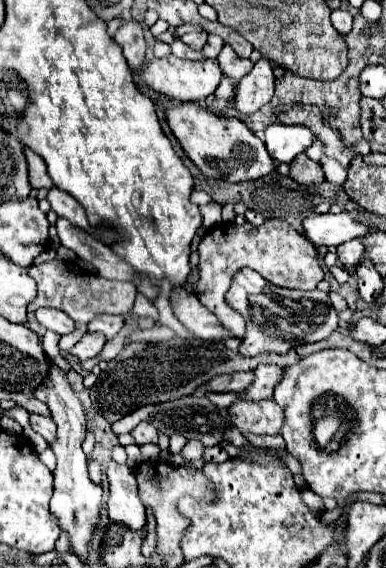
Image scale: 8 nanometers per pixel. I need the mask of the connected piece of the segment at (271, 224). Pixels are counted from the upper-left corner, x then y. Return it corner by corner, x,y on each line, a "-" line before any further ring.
270,218
262,226
254,226
250,222
244,222
242,226
234,222
220,222
206,232
198,252
200,252
200,280
196,286
196,296
212,314
218,316
218,320
224,326
236,332
236,338
244,336
246,322
240,312
228,306
224,296
238,270
252,268
274,286
298,290
314,290
318,282
324,278
316,246
308,238
298,234
288,222
278,218

